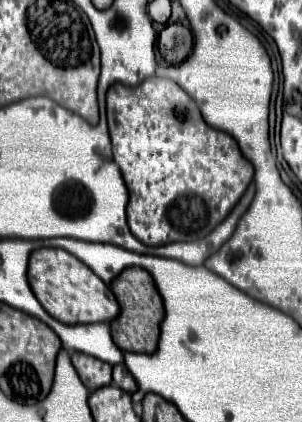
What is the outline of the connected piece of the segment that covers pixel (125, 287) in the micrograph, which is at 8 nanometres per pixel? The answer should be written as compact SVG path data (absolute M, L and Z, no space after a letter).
M126 268L112 284L112 292L116 294L116 300L120 304L120 316L118 320L110 322L112 338L124 352L142 352L152 354L158 346L160 336L160 324L164 320L164 304L162 296L154 284L154 278L150 272L142 268Z

